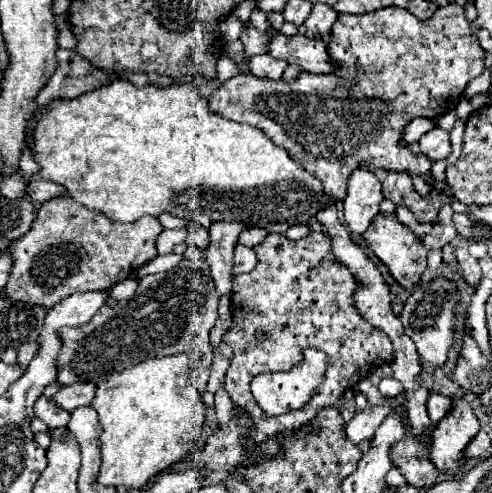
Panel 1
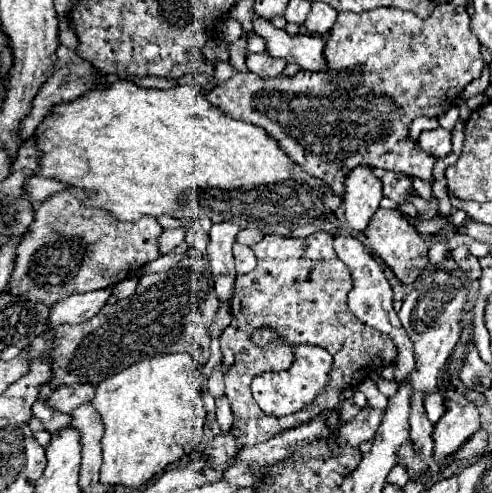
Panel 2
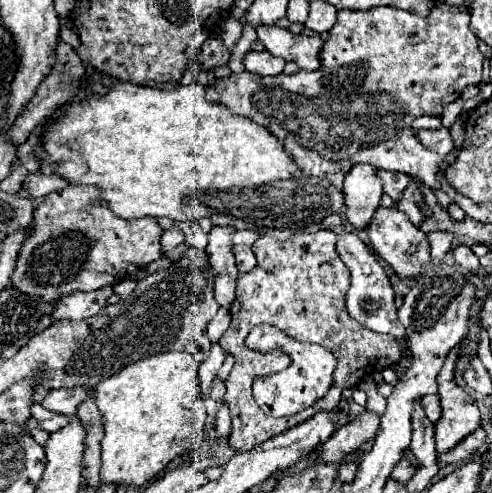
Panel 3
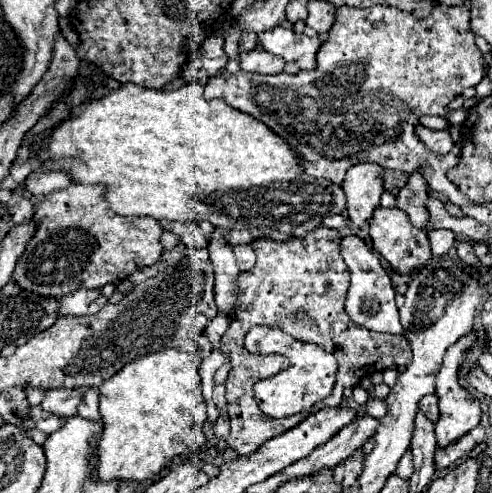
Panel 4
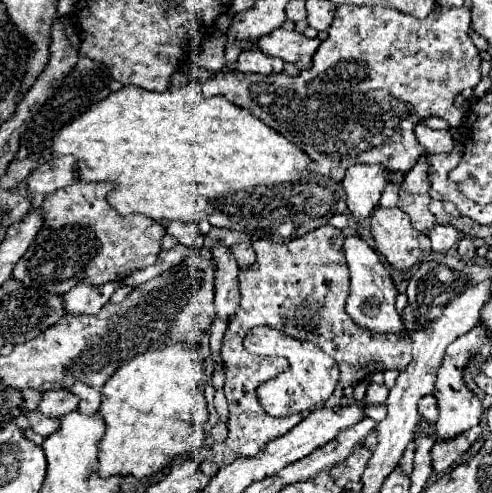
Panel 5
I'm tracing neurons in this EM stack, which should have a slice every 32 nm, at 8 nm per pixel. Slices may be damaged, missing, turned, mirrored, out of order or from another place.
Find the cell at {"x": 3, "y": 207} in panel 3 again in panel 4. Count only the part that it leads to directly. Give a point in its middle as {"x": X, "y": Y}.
{"x": 2, "y": 210}

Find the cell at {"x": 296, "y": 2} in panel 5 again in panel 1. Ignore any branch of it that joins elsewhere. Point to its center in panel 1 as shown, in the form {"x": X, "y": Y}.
{"x": 298, "y": 10}

